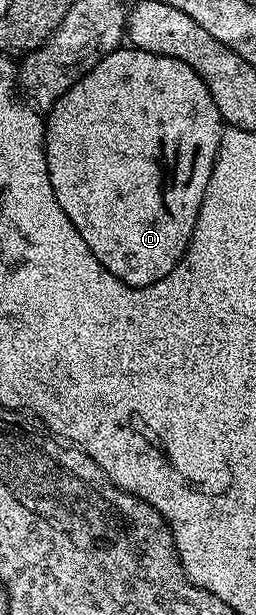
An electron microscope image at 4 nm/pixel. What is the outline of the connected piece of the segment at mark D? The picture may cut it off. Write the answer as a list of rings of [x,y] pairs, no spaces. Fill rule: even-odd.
[[[120,47],[114,49],[109,55],[105,55],[101,58],[99,62],[97,62],[97,64],[95,64],[95,66],[80,79],[80,81],[73,83],[73,87],[69,87],[69,91],[65,91],[65,95],[61,95],[61,99],[55,101],[54,105],[51,106],[49,112],[46,114],[43,149],[47,153],[47,170],[49,171],[49,183],[53,183],[53,195],[57,195],[57,203],[61,207],[61,211],[65,211],[65,215],[69,215],[69,223],[73,223],[73,227],[77,227],[81,239],[85,239],[85,243],[89,243],[89,251],[93,251],[93,255],[97,255],[99,264],[105,266],[113,276],[124,281],[126,285],[131,285],[134,289],[140,289],[146,285],[157,283],[161,279],[165,279],[169,275],[169,271],[173,271],[173,267],[177,267],[177,263],[183,258],[183,252],[187,250],[187,244],[193,235],[193,227],[197,223],[197,215],[199,214],[199,208],[203,202],[205,187],[209,183],[211,172],[215,166],[215,160],[219,154],[219,144],[223,138],[224,128],[225,122],[223,116],[217,111],[217,103],[213,103],[213,95],[209,95],[209,87],[205,87],[201,75],[197,71],[193,71],[191,65],[186,65],[177,59],[166,57],[160,53],[141,51],[134,47]]]

